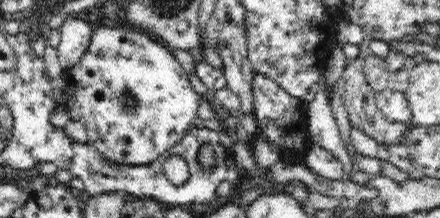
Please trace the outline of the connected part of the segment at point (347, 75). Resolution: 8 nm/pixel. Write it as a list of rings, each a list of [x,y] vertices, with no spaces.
[[[362,55],[352,60],[344,69],[342,76],[340,76],[340,80],[338,80],[337,92],[342,99],[342,104],[348,115],[351,128],[365,132],[368,136],[378,141],[378,143],[384,143],[384,145],[391,145],[404,141],[405,132],[409,129],[409,124],[390,122],[380,110],[378,110],[375,97],[376,92],[370,86],[364,74]]]

